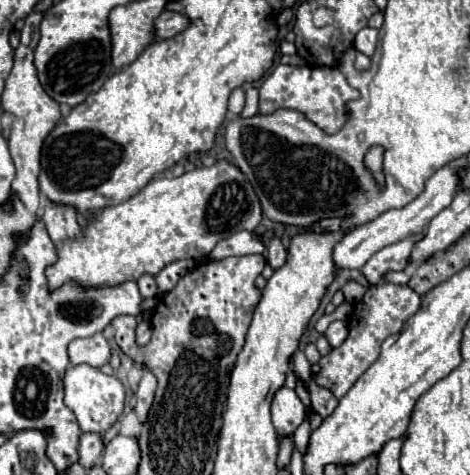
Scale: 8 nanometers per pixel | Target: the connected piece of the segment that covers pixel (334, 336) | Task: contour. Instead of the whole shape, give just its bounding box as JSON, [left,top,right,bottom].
[325,321,347,347]

